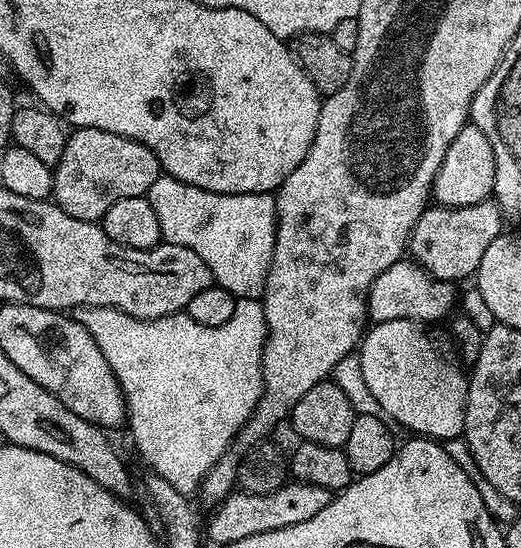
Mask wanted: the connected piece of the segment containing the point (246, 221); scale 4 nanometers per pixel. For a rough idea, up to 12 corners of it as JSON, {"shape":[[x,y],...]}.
{"shape":[[161,174],[166,243],[238,299],[262,297],[272,193],[217,194]]}

